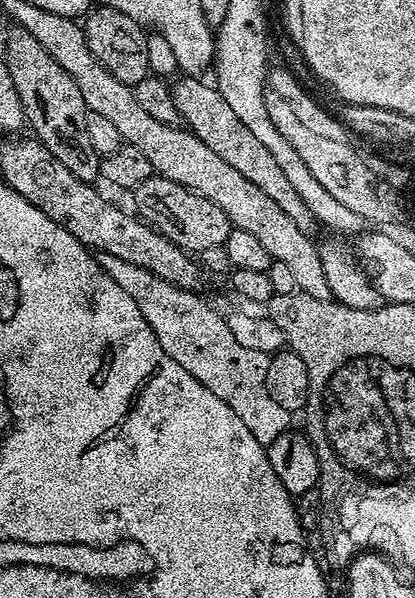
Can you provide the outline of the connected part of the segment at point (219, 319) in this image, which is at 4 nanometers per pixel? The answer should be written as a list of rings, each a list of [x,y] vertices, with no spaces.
[[[98,254],[101,267],[133,298],[133,303],[141,307],[141,315],[145,315],[145,323],[153,327],[153,335],[157,335],[157,343],[165,347],[165,355],[177,359],[197,383],[209,387],[217,399],[225,399],[229,407],[249,427],[249,432],[257,443],[268,446],[286,429],[292,428],[293,415],[285,407],[280,407],[269,395],[265,387],[265,375],[269,371],[270,356],[261,351],[241,347],[227,326],[227,318],[219,314],[207,301],[202,301],[199,293],[190,293],[181,287],[175,287],[165,279],[158,277],[153,271],[145,271],[145,267],[135,267],[133,263],[125,263],[117,259],[117,255]]]

